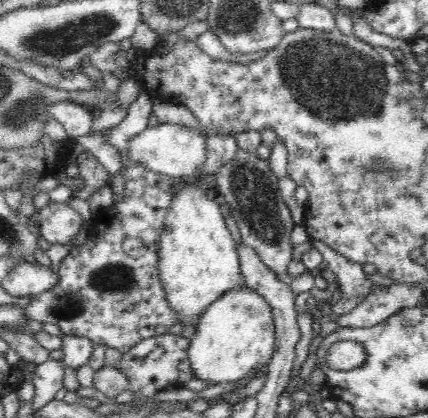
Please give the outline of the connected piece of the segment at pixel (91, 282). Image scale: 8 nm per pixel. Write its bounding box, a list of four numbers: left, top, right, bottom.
[23,90,178,353]

